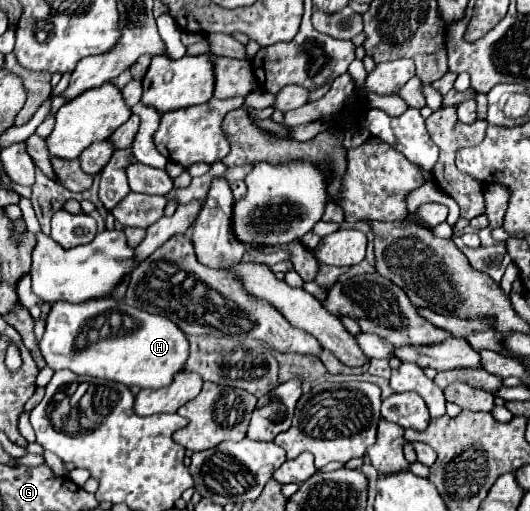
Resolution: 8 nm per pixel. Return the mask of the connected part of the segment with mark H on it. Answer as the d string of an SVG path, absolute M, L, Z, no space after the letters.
M90 300L86 304L52 302L46 316L46 330L40 340L40 352L52 370L72 370L76 374L116 380L126 386L140 388L162 388L172 382L174 374L184 370L184 360L188 358L186 334L168 318L158 314L148 314L138 308L126 306L122 300Z

